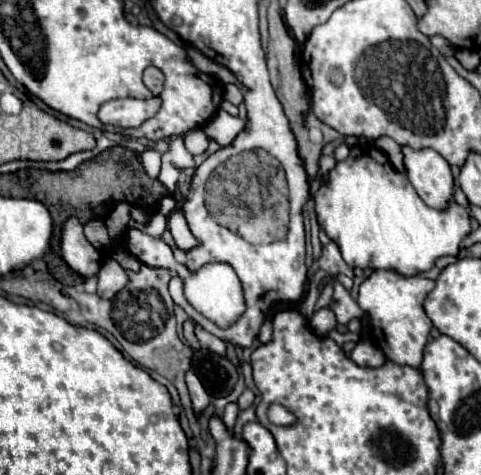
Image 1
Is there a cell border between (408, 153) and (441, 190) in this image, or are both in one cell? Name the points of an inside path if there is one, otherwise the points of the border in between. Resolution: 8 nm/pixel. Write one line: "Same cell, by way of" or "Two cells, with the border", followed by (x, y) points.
Same cell, by way of (441, 183)

